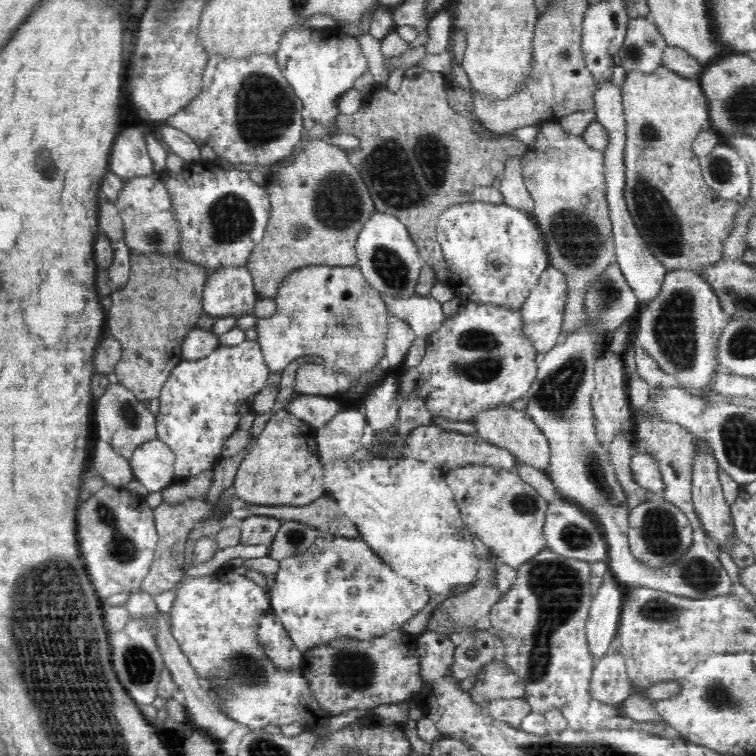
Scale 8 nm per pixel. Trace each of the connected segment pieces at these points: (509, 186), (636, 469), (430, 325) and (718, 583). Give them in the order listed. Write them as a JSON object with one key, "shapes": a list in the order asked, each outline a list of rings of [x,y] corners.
{"shapes":[[[[518,156],[508,160],[505,175],[500,180],[499,191],[503,196],[503,204],[507,207],[530,213],[535,206],[535,202],[523,182],[522,158],[523,156]]],[[[636,448],[632,458],[630,458],[630,469],[636,481],[642,488],[649,490],[654,495],[661,495],[665,484],[660,474],[660,469],[653,457],[648,453]]],[[[382,295],[389,315],[405,320],[418,338],[426,340],[432,332],[442,326],[445,317],[442,313],[442,304],[430,296],[418,296],[410,299],[392,299]]],[[[617,261],[610,263],[597,281],[592,282],[583,297],[584,324],[571,333],[558,340],[558,342],[539,359],[537,380],[534,380],[527,398],[529,404],[523,412],[533,418],[533,422],[542,429],[548,438],[551,451],[550,464],[546,473],[550,480],[557,485],[557,492],[562,498],[574,500],[574,504],[581,504],[587,512],[593,513],[595,520],[602,524],[606,531],[606,540],[609,543],[609,558],[606,560],[612,576],[620,583],[630,587],[648,587],[662,592],[669,592],[676,596],[702,600],[718,596],[732,595],[732,581],[726,573],[717,553],[709,548],[708,542],[694,542],[684,558],[680,558],[667,570],[651,570],[645,564],[634,558],[629,547],[627,530],[629,527],[628,495],[618,482],[616,473],[612,468],[607,448],[602,447],[595,437],[595,420],[592,419],[591,400],[596,385],[597,356],[601,353],[605,341],[613,335],[630,317],[636,315],[640,302],[633,288],[627,283],[625,276]]]]}

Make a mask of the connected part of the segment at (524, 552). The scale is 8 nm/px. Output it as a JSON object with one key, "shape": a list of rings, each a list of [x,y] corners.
{"shape":[[[460,467],[444,471],[444,476],[457,501],[465,528],[490,548],[489,554],[498,562],[516,569],[549,548],[545,537],[548,501],[514,470],[494,476],[494,472],[486,472],[486,467]]]}

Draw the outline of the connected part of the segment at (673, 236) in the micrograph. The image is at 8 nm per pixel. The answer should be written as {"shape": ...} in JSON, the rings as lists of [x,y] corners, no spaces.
{"shape":[[[660,64],[654,72],[644,74],[639,70],[627,71],[624,84],[621,86],[621,97],[623,100],[623,113],[626,121],[626,146],[623,152],[623,164],[625,165],[626,180],[623,187],[623,198],[626,199],[627,209],[639,235],[644,239],[650,252],[669,270],[677,271],[678,269],[692,269],[700,271],[700,268],[710,267],[717,263],[722,256],[723,241],[727,239],[732,225],[735,223],[735,214],[742,204],[746,204],[746,199],[742,203],[732,203],[730,200],[724,200],[714,194],[710,187],[704,181],[701,174],[699,161],[691,154],[690,148],[693,140],[704,130],[711,129],[709,120],[709,101],[706,100],[705,93],[702,92],[701,84],[698,79],[684,78],[671,70],[668,70],[663,64]]]}

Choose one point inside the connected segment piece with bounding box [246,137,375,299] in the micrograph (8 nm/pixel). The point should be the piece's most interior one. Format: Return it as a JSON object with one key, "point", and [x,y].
{"point":[320,206]}

